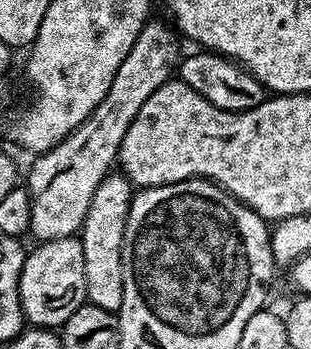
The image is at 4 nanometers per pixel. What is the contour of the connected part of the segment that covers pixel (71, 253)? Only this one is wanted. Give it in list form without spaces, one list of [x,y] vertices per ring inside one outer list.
[[[70,235],[35,246],[39,247],[27,251],[27,260],[21,269],[19,300],[23,306],[23,317],[32,328],[59,329],[87,303],[83,241]]]

